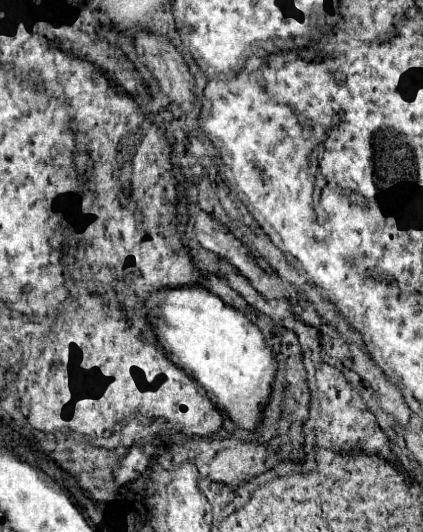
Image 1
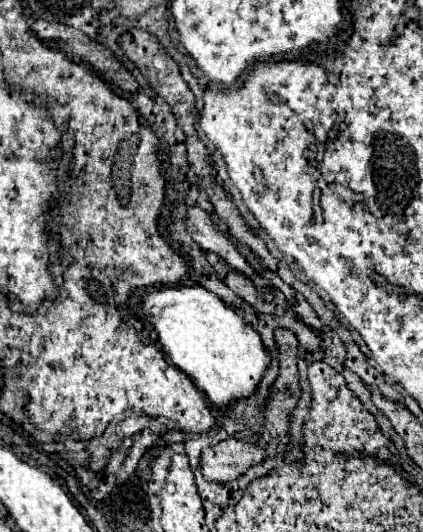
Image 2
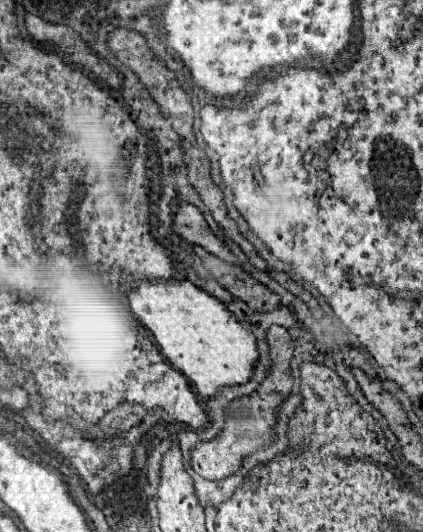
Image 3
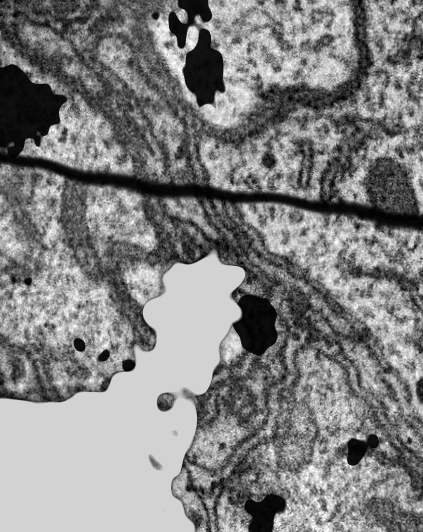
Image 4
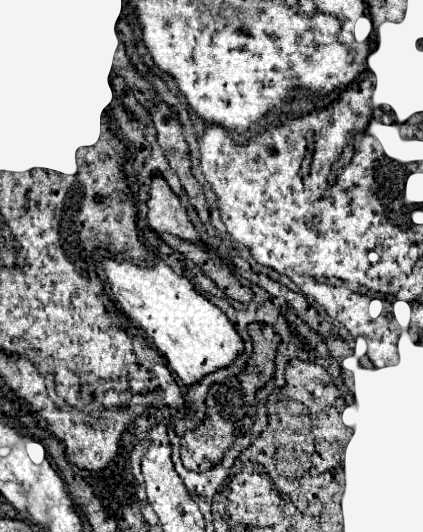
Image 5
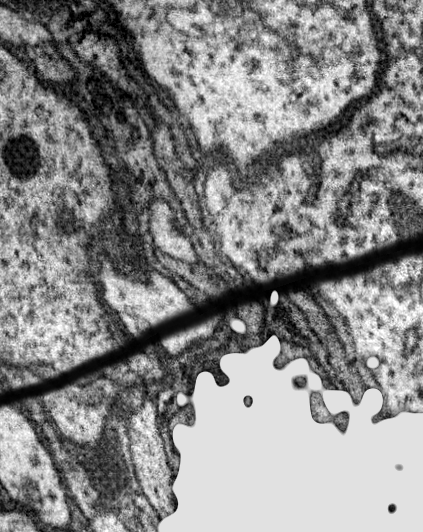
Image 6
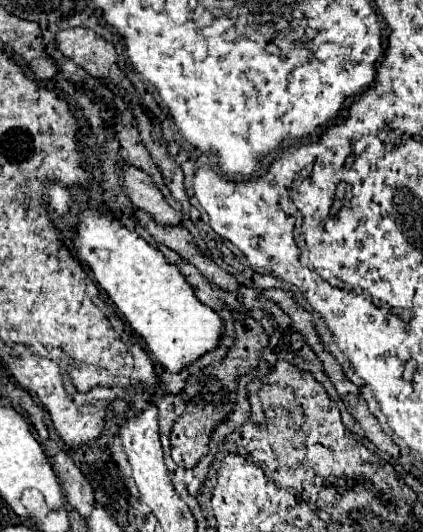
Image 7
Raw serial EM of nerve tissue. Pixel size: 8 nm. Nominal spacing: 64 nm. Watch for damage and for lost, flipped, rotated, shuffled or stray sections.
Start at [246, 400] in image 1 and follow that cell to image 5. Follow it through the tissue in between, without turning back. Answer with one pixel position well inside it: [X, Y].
[196, 338]

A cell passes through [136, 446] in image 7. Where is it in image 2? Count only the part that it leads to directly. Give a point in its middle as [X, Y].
[183, 517]

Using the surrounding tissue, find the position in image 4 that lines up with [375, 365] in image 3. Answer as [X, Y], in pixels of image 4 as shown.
[378, 349]

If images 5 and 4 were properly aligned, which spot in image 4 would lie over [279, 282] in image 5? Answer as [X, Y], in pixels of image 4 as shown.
[281, 271]

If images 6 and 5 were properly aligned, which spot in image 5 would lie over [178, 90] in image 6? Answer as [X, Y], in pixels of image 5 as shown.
[176, 83]

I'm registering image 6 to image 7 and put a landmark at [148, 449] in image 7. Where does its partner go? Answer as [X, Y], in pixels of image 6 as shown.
[144, 437]

